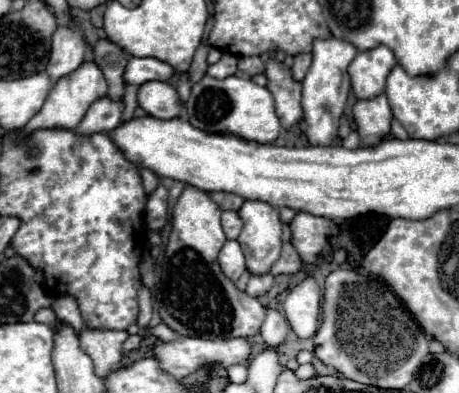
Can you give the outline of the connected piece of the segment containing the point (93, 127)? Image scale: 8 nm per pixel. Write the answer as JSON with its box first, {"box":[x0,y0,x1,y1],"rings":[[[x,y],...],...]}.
{"box":[75,97,123,137],"rings":[[[103,97],[89,107],[87,115],[83,117],[75,133],[83,137],[89,137],[95,133],[111,133],[119,125],[121,113],[123,113],[123,103],[115,103],[109,97]]]}

